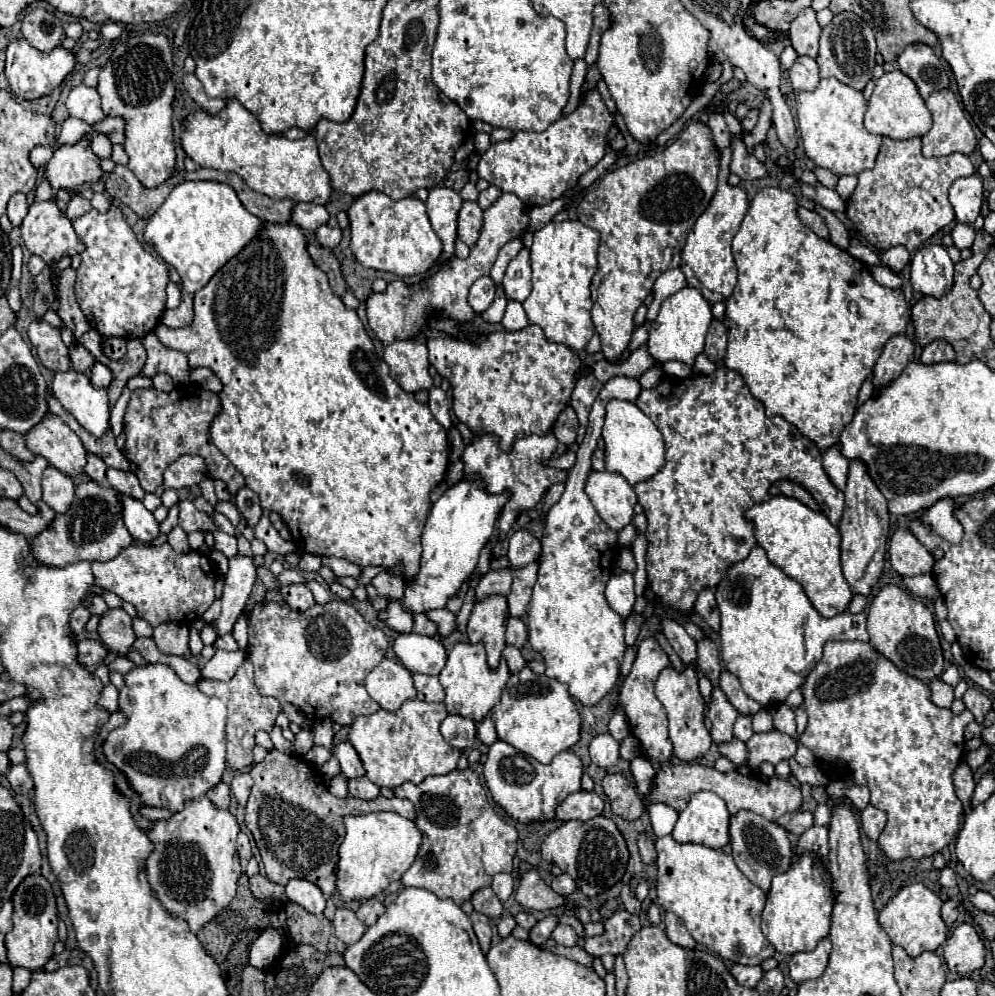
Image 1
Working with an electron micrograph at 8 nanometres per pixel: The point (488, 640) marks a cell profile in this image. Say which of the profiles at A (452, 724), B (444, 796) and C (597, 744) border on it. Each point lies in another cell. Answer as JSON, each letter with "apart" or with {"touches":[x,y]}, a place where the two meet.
{"A":"apart","B":"apart","C":"apart"}

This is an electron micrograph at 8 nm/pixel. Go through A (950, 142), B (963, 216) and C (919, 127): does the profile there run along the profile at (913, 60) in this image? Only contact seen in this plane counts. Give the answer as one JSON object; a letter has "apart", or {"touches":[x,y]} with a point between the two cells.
{"A":{"touches":[936,91]},"B":"apart","C":{"touches":[913,81]}}

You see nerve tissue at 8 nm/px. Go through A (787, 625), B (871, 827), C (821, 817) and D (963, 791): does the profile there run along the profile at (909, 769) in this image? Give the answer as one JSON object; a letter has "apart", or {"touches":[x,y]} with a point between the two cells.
{"A":{"touches":[823,650]},"B":{"touches":[885,818]},"C":"apart","D":{"touches":[954,788]}}

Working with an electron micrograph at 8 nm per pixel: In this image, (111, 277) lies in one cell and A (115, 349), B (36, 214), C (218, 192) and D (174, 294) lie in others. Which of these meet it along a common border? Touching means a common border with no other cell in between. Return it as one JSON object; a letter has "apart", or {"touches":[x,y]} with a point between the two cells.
{"A":{"touches":[115,336]},"B":{"touches":[78,237]},"C":{"touches":[165,262]},"D":{"touches":[166,295]}}

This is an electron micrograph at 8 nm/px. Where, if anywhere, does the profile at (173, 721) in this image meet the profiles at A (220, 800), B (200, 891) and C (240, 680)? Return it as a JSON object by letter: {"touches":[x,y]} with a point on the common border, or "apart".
{"A":{"touches":[212,787]},"B":{"touches":[189,801]},"C":{"touches":[226,717]}}

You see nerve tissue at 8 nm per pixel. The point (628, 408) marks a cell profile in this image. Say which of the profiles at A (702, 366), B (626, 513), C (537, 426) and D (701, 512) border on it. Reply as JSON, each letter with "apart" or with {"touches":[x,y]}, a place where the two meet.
{"A":"apart","B":{"touches":[622,476]},"C":"apart","D":{"touches":[663,441]}}

